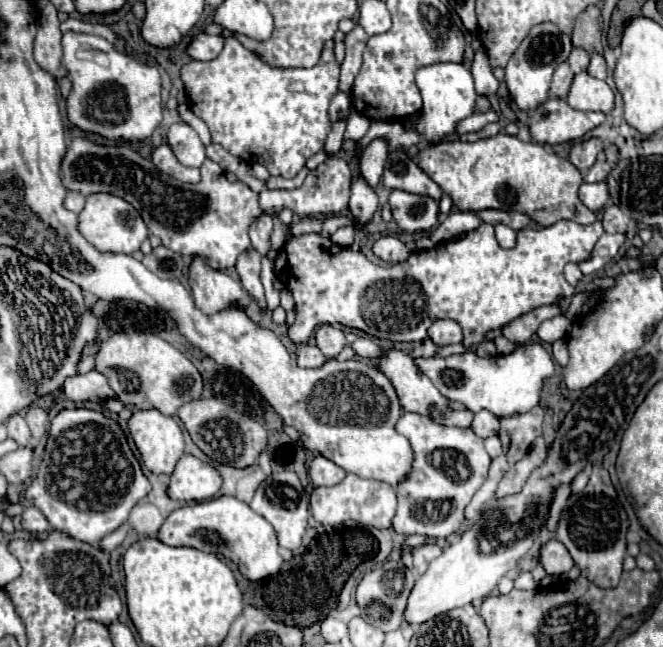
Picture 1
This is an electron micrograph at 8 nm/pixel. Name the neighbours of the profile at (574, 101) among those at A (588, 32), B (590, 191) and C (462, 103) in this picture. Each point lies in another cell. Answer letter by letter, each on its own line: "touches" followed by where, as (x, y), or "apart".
A: apart
B: apart
C: apart

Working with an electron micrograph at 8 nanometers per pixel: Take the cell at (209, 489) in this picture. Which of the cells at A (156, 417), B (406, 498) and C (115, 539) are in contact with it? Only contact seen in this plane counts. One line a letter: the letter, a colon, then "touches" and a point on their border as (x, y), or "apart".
A: touches (176, 464)
B: apart
C: apart

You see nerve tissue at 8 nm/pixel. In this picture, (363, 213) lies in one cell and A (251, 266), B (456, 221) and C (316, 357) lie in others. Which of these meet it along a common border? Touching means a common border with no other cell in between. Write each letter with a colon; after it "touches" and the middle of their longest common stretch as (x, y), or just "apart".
A: apart
B: apart
C: apart

